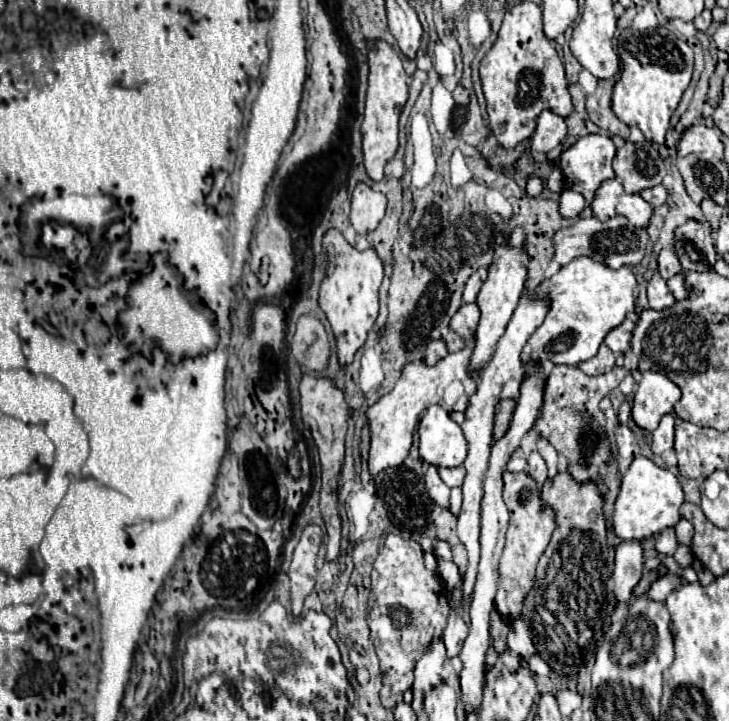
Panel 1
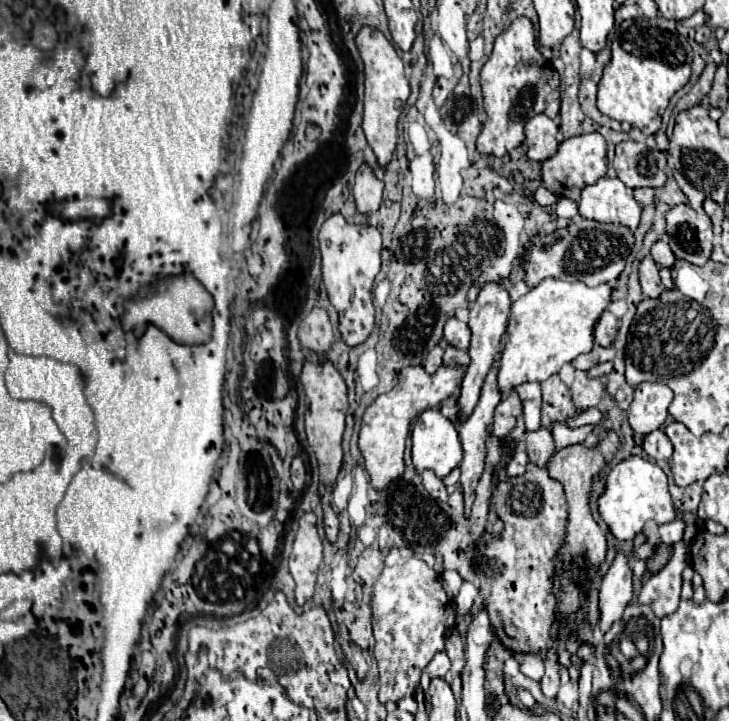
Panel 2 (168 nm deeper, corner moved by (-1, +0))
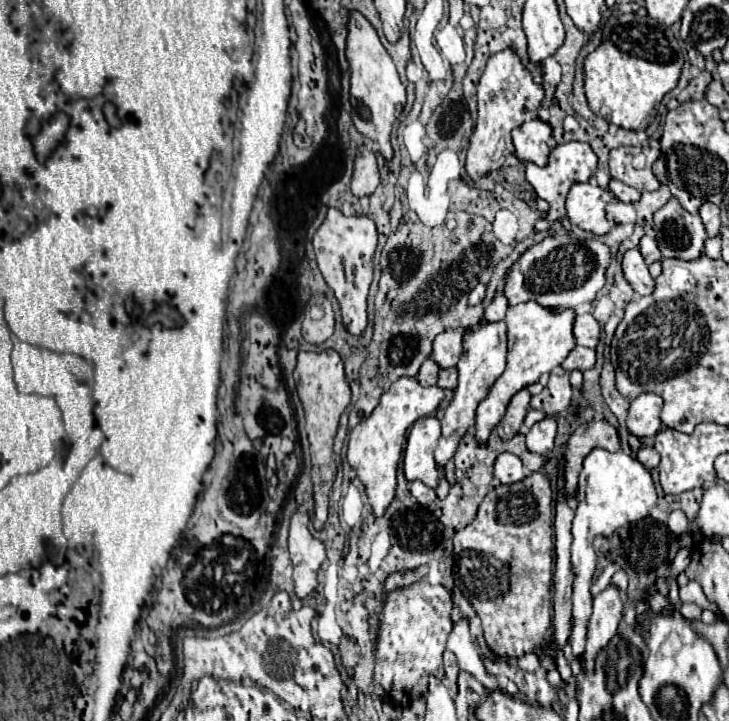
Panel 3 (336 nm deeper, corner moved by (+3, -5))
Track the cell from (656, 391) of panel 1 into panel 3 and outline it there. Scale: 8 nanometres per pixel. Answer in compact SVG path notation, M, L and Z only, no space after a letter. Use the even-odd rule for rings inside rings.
M641 394L631 400L627 428L637 438L653 438L661 430L661 406L663 400L657 394Z

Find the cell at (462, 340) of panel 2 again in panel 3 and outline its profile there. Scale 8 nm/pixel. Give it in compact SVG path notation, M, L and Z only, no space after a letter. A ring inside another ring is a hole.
M449 330L449 332L441 332L435 340L433 340L433 354L431 358L441 366L441 368L453 368L459 362L461 356L461 340L463 334L461 330Z

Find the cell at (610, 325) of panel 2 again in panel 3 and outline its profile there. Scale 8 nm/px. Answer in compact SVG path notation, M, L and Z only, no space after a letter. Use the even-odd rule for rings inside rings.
M589 312L587 314L577 314L573 334L575 334L577 344L587 346L587 348L595 348L597 342L599 342L599 324Z

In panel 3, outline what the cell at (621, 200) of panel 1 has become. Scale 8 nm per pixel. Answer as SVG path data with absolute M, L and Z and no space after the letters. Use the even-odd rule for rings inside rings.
M585 182L575 184L569 190L565 210L573 226L583 228L595 236L607 234L615 224L605 216L605 204L611 200L611 192L599 188L597 184Z

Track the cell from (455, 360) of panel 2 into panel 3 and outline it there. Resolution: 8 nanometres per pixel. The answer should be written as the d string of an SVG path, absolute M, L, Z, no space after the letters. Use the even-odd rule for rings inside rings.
M441 368L437 386L443 388L443 390L455 390L455 386L457 386L457 370L455 368Z

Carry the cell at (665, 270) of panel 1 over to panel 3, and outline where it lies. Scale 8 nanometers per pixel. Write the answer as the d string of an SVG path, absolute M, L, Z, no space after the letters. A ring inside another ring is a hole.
M643 236L643 238L641 238L639 250L641 250L647 266L653 264L655 260L661 260L661 252L659 252L659 248L657 248L657 242L655 242L655 238L651 238L651 236Z

